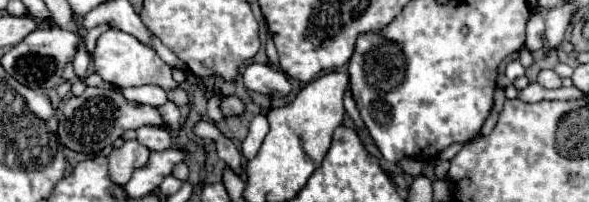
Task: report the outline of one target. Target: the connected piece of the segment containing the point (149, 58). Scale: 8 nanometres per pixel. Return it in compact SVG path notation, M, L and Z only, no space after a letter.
M110 29L102 33L96 41L94 51L94 71L104 79L112 81L120 87L136 87L136 85L158 85L164 91L174 89L178 83L172 79L172 69L146 45L142 45L138 39L134 39L128 33Z

